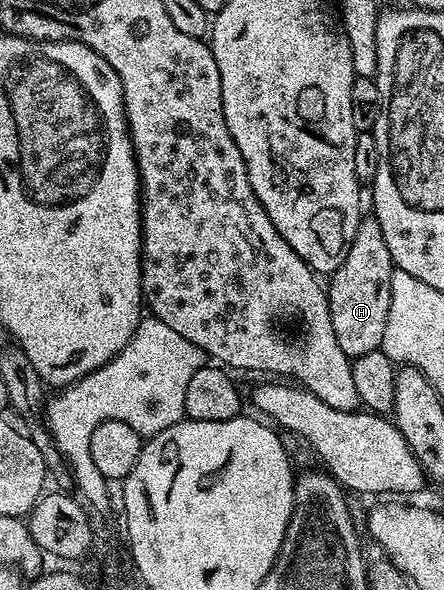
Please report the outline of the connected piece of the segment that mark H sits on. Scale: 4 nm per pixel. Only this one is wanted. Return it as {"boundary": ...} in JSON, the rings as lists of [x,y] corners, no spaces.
{"boundary":[[[361,215],[358,230],[354,233],[354,242],[350,242],[350,251],[338,270],[331,273],[327,281],[328,313],[334,326],[334,338],[338,338],[338,346],[350,358],[369,354],[380,350],[382,334],[386,334],[386,314],[390,314],[390,278],[394,265],[390,258],[390,250],[386,247],[386,238],[382,238],[382,226],[378,226],[375,215]]]}

